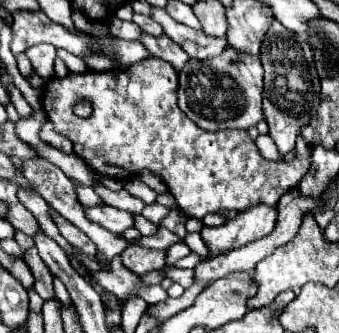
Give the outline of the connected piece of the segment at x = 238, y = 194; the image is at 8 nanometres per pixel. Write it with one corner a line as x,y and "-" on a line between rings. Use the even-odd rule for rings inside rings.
150,56
124,72
110,70
110,72
86,72
86,74
70,74
64,78
52,78
42,88
42,106
48,120
54,124
54,130
72,140
74,154
80,156
96,174
110,176
114,180
126,180
128,176
140,174
142,170
150,170
162,176
172,196
176,198
178,208
192,218
204,218
206,214
218,212
220,208
242,212
248,206
256,204
276,206
278,198
282,198
284,192
296,188
304,178
304,174
310,170
312,164
310,156
294,158
292,162
264,160
246,130
218,130
218,132
200,130
178,108
176,90
178,90
176,70
168,62
-
78,100
92,102
94,112
90,118
84,120
74,114
72,108

